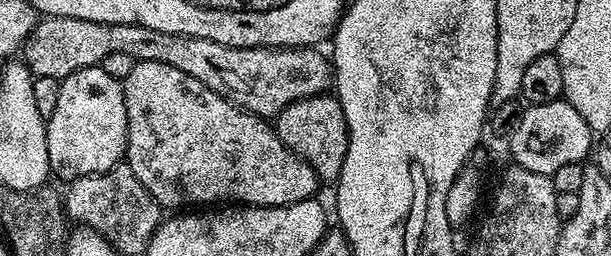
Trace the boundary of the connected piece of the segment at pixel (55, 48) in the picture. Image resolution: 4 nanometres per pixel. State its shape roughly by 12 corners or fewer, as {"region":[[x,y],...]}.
{"region":[[46,16],[34,76],[107,54],[164,62],[242,112],[276,118],[330,91],[317,46],[240,48],[138,24]]}

